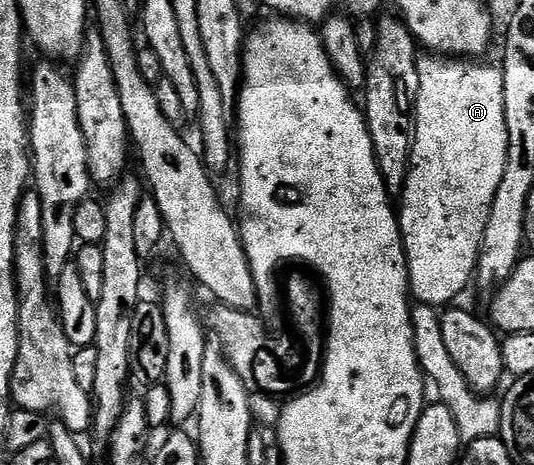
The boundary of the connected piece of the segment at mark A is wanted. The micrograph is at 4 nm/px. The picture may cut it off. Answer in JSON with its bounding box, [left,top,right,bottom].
[399,58,509,306]

